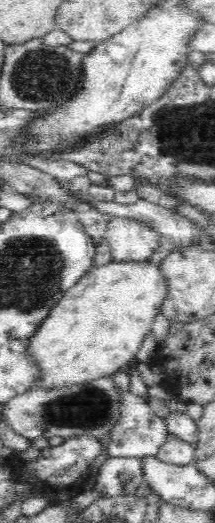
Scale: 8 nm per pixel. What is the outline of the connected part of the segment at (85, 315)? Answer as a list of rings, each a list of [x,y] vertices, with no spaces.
[[[150,260],[141,261],[125,261],[125,262],[111,262],[108,264],[103,264],[100,266],[95,265],[89,273],[86,273],[69,292],[65,293],[64,299],[56,304],[55,310],[51,313],[49,319],[46,323],[43,323],[42,329],[39,329],[37,335],[35,335],[34,340],[31,341],[30,352],[37,358],[39,364],[42,365],[43,373],[46,377],[43,377],[43,384],[41,387],[56,388],[61,386],[66,386],[69,384],[93,381],[93,379],[99,379],[103,376],[112,376],[113,373],[118,370],[130,367],[130,365],[136,361],[135,355],[139,353],[141,345],[145,343],[145,339],[151,335],[151,327],[155,323],[155,319],[163,312],[163,304],[166,303],[170,296],[169,289],[169,279],[167,279],[166,274],[163,273],[161,265],[157,263],[152,263]]]

